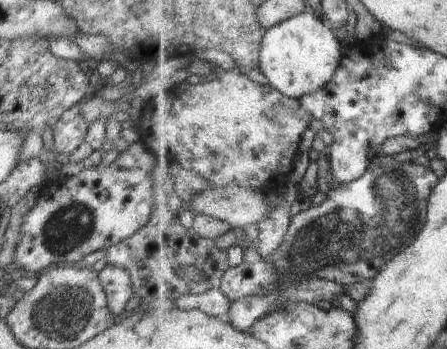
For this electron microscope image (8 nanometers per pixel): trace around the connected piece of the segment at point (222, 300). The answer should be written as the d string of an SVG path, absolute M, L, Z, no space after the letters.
M212 289L200 295L182 295L174 305L187 310L202 310L214 317L228 318L234 302L221 289Z

